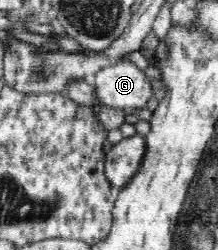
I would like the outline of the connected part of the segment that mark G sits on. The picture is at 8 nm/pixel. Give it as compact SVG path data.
M130 61L102 68L91 80L100 105L111 108L144 108L157 87Z

